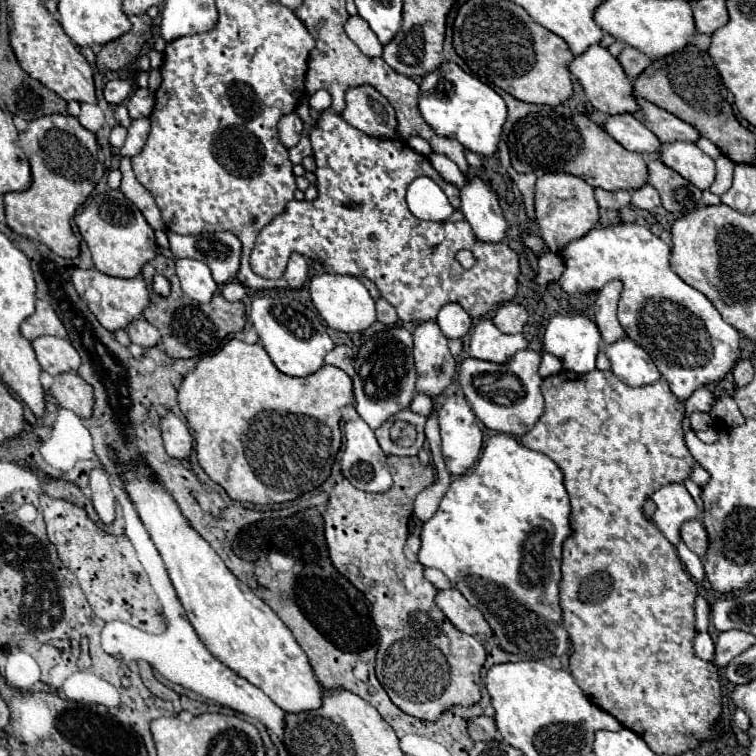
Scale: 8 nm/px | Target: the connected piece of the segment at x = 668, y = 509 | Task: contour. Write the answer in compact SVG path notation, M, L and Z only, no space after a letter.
M669 483L661 489L657 489L651 495L651 499L657 505L657 511L653 515L655 525L673 545L677 545L681 541L681 537L679 537L681 525L699 515L699 509L697 509L693 497L681 483Z

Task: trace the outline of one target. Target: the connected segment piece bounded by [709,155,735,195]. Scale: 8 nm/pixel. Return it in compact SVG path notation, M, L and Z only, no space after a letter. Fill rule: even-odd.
M721 155L717 161L717 177L715 177L713 185L709 187L709 191L717 193L717 195L727 193L727 189L731 187L731 181L733 181L733 169L735 169L735 163L731 163L727 157Z

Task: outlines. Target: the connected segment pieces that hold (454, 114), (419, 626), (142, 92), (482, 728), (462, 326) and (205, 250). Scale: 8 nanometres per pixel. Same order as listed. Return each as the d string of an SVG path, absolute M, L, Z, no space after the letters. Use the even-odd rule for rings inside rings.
M443 63L437 71L421 79L419 111L437 135L457 139L467 151L483 157L491 157L497 151L507 119L505 101L489 85L471 77L455 63Z
M387 457L387 467L393 475L393 487L387 493L365 493L355 489L347 479L337 483L325 511L325 537L333 567L345 575L371 603L371 617L379 631L377 679L389 699L407 715L435 721L451 705L475 705L481 699L481 667L485 663L483 645L457 631L443 611L435 605L437 589L423 577L423 565L411 563L403 555L403 545L409 537L409 519L413 515L415 497L435 481L433 465L421 465L417 457Z
M137 89L129 99L127 99L127 109L131 119L141 119L141 117L149 117L155 105L155 95L149 89Z
M475 717L469 721L469 735L473 741L495 741L499 739L499 731L493 717Z
M447 303L441 307L437 315L437 325L441 327L441 333L447 339L459 339L465 337L471 329L471 317L465 313L465 309L457 303Z
M173 231L167 233L169 251L177 257L191 257L207 263L211 267L211 275L217 285L229 283L235 279L239 271L241 259L241 241L231 231L221 233L203 233L203 235L177 235Z

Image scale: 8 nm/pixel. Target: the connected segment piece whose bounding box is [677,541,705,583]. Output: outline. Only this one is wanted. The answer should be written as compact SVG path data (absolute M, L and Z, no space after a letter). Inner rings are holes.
M683 541L677 545L677 553L679 553L679 559L683 561L687 573L689 573L697 583L701 583L703 577L705 577L705 571L703 571L703 565L701 565L699 557L697 557L693 551L689 551L689 547L687 547Z

